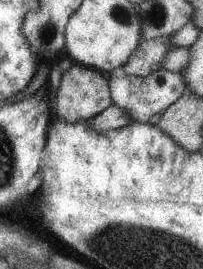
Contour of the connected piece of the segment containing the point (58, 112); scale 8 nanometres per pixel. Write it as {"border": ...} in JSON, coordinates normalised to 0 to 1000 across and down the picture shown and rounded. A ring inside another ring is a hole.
{"border":[[[365,234],[305,275],[266,435],[345,461],[453,446],[552,390],[532,305],[532,279]]]}

